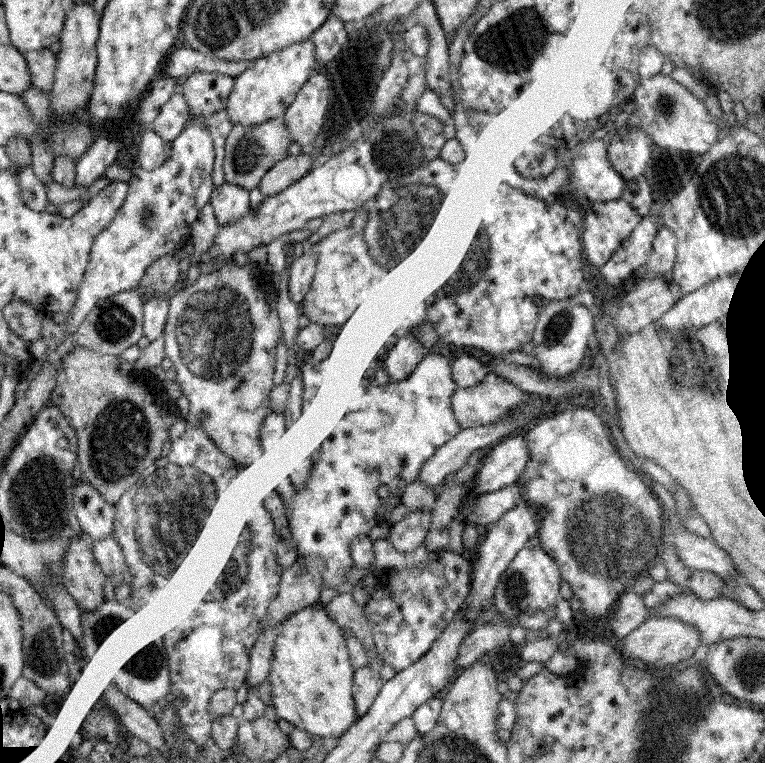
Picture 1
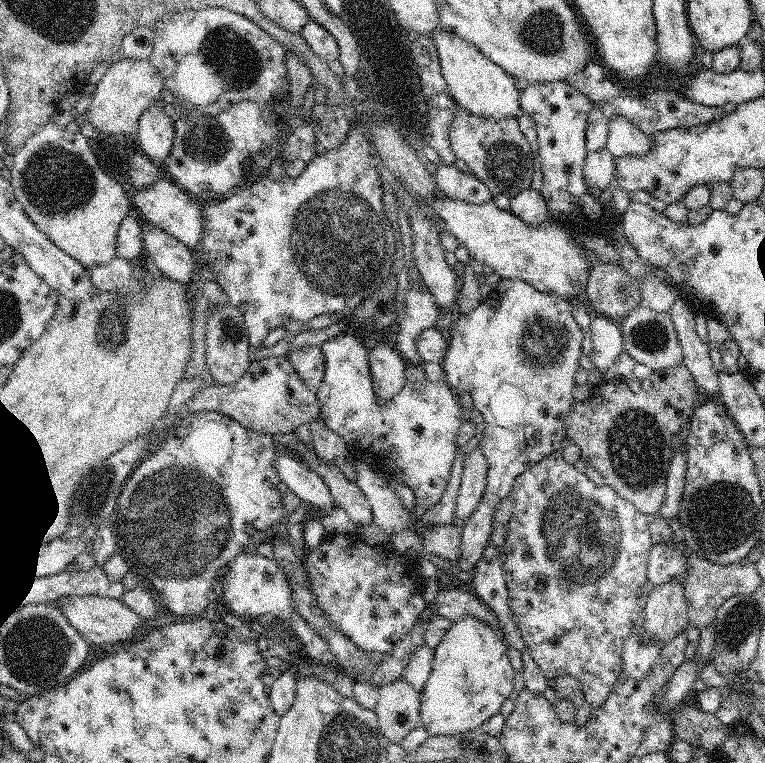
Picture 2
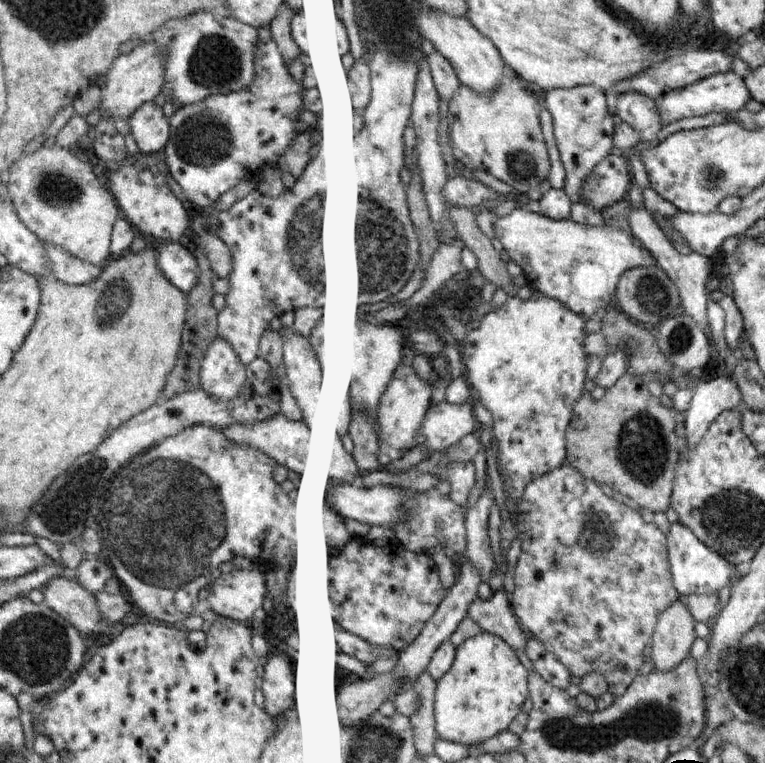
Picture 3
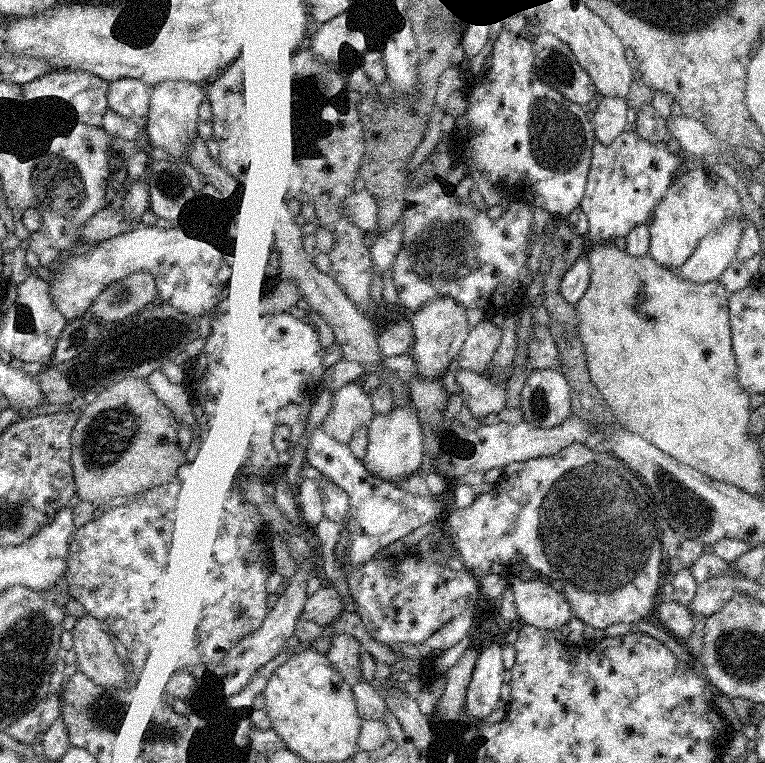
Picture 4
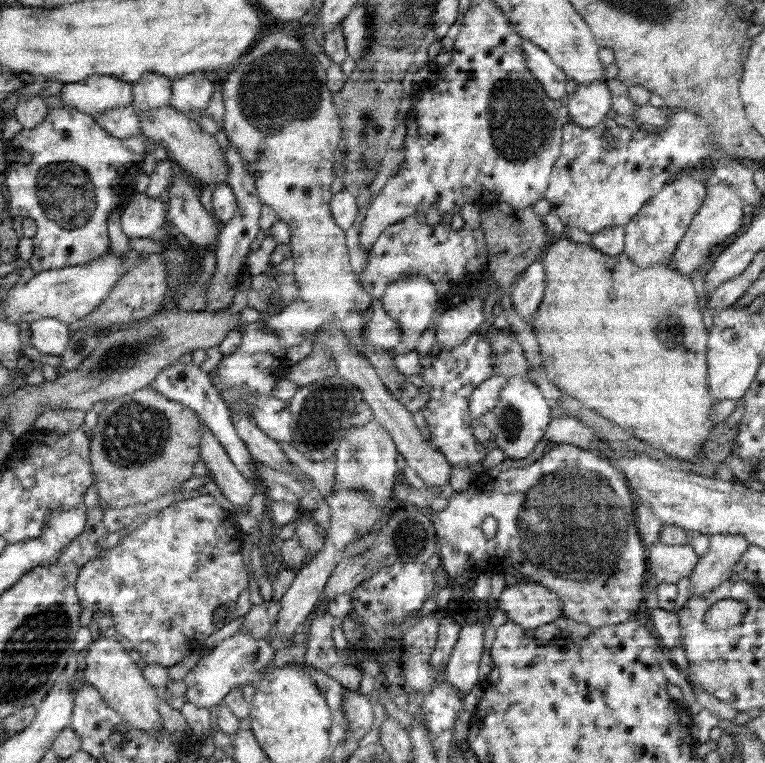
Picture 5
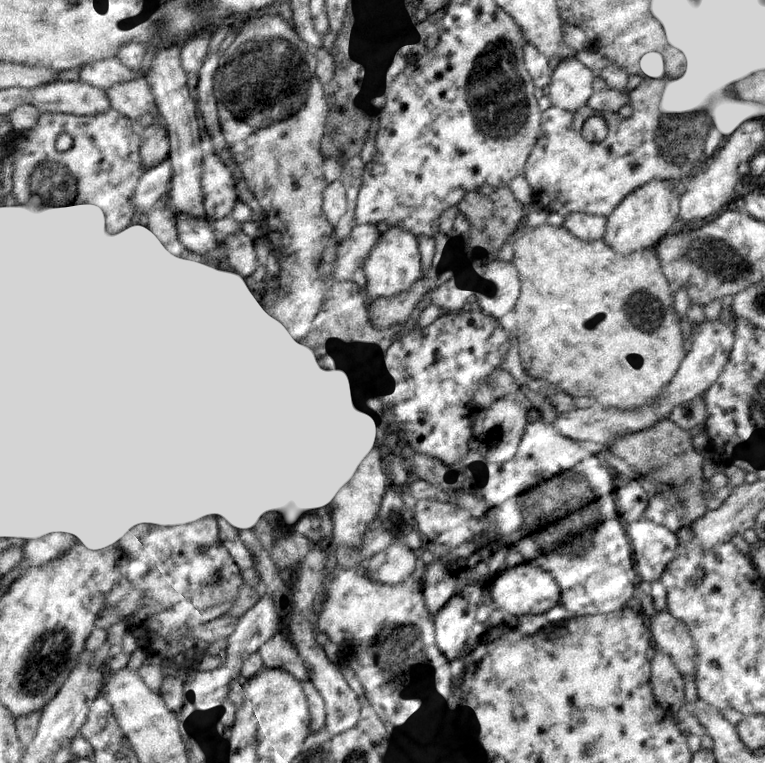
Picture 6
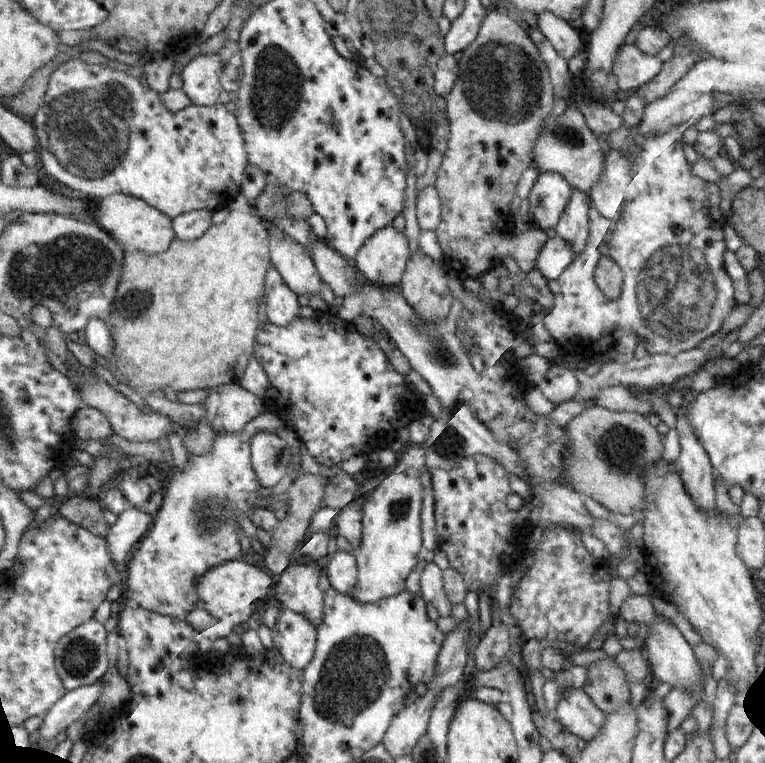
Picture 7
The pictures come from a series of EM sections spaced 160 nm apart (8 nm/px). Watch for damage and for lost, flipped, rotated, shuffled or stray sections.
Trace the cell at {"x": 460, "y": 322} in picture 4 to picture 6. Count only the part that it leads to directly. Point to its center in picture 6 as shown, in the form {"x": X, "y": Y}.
{"x": 394, "y": 268}

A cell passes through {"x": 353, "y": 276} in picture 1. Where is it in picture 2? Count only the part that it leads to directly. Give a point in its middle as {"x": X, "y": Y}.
{"x": 420, "y": 314}

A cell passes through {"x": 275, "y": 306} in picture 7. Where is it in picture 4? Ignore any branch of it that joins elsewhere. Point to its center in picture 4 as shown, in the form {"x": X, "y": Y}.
{"x": 575, "y": 282}

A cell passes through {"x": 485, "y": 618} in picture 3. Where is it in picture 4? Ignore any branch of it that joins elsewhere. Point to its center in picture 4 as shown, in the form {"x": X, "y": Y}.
{"x": 322, "y": 608}

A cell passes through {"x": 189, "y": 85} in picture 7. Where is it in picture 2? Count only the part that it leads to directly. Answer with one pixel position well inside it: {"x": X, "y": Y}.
{"x": 155, "y": 128}

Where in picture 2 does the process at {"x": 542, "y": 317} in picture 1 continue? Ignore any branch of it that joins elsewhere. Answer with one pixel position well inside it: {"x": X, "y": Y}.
{"x": 227, "y": 359}

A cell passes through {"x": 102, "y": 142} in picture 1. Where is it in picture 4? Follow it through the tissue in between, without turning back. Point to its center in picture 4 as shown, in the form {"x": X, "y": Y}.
{"x": 130, "y": 99}

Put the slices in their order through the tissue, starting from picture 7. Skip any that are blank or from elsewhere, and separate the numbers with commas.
7, 6, 5, 4, 3, 2, 1

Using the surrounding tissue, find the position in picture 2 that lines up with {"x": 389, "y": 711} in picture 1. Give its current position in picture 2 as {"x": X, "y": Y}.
{"x": 395, "y": 696}

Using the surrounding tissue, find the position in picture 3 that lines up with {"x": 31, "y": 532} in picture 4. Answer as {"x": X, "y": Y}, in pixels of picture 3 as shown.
{"x": 716, "y": 536}

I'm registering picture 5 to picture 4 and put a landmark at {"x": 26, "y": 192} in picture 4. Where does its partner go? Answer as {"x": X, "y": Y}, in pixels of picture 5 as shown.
{"x": 37, "y": 194}

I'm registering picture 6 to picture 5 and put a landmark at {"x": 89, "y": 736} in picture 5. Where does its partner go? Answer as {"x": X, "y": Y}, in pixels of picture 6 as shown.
{"x": 100, "y": 749}

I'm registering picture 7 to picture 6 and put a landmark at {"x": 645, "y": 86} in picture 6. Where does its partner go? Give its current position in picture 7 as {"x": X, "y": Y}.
{"x": 119, "y": 87}

